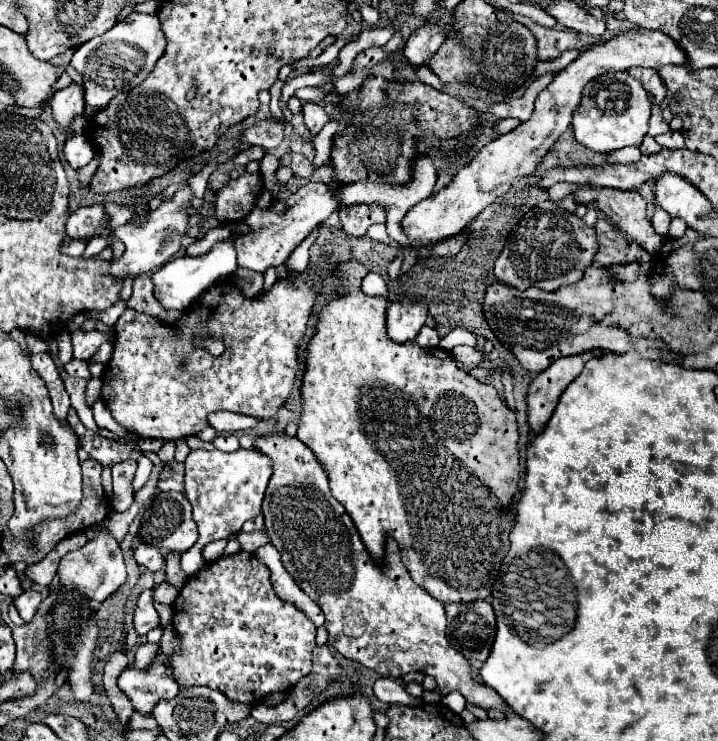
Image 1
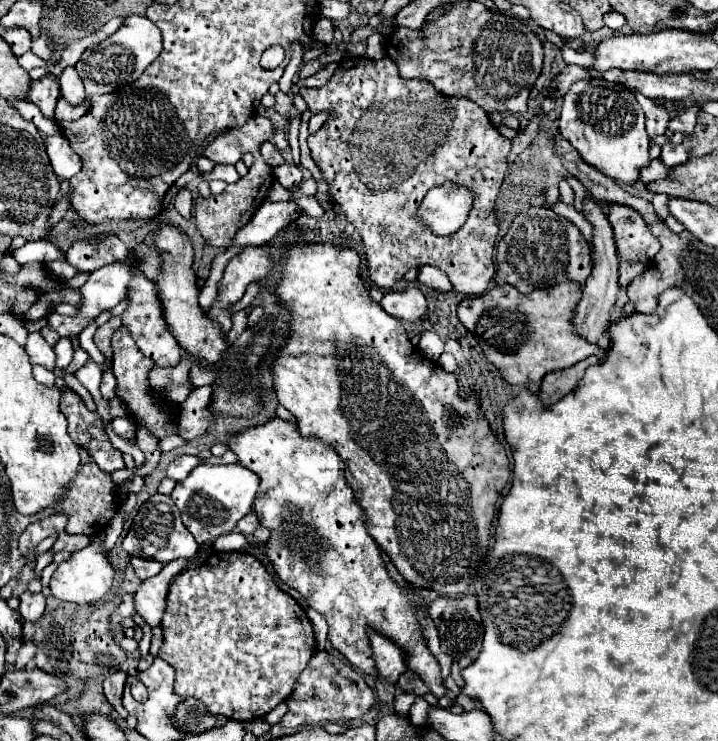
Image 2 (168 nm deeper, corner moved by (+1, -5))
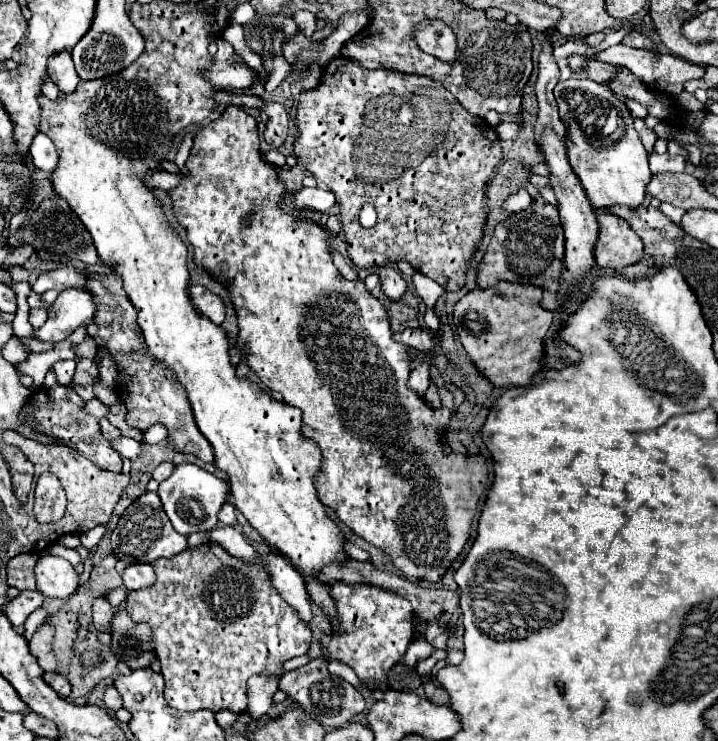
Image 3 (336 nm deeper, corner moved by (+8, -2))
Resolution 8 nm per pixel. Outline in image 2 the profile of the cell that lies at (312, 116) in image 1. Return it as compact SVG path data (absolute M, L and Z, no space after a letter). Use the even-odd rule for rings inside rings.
M344 57L326 85L314 89L300 87L300 95L312 115L320 111L330 113L320 131L308 135L308 147L312 151L312 159L322 171L322 177L330 181L332 201L340 205L362 237L362 251L366 255L370 279L380 289L388 291L410 267L432 265L450 277L458 293L468 297L482 295L494 277L492 251L498 235L494 201L508 169L506 157L510 153L510 139L502 137L498 129L492 127L488 113L466 97L442 95L428 81L402 79L394 61L388 57L376 61L366 57ZM446 181L470 189L474 193L474 203L468 213L468 221L454 235L440 237L418 221L416 209L432 187L440 187Z

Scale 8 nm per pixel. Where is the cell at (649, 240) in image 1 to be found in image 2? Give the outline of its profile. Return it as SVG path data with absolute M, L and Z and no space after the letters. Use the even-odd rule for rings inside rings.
M610 205L608 221L614 229L618 257L628 263L648 265L660 251L660 243L652 237L644 219L624 205Z

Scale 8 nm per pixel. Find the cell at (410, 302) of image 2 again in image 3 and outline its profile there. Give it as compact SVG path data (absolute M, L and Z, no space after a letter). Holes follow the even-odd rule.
M385 266L379 276L381 276L381 292L383 292L389 300L393 300L393 302L401 300L403 294L405 294L405 290L407 290L407 284L405 284L405 280L401 278L401 274L399 274L395 268Z

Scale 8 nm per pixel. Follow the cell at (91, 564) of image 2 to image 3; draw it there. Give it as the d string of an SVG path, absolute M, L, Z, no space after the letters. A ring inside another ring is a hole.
M41 556L35 564L37 590L47 598L69 598L79 588L79 572L59 556Z

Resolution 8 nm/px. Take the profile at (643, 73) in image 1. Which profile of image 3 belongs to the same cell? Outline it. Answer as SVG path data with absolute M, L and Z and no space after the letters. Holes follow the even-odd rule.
M635 118L635 130L639 132L639 136L641 136L641 140L643 140L643 146L645 146L647 152L651 154L651 152L653 152L653 144L655 144L655 140L657 140L655 130L651 130L651 128L645 124L643 118Z

